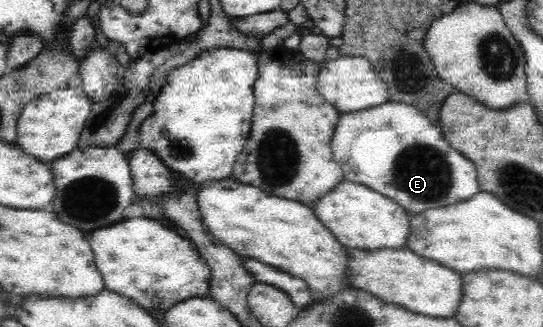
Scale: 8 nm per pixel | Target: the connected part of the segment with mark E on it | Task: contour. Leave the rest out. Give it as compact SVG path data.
M384 102L364 110L339 113L331 136L333 159L340 165L343 178L360 182L377 190L380 194L393 198L403 206L408 214L422 212L428 208L446 206L452 202L462 202L476 194L476 170L470 160L444 140L440 124L432 124L430 118L420 114L414 106L402 102Z

